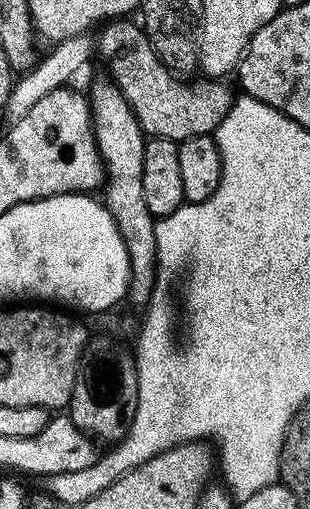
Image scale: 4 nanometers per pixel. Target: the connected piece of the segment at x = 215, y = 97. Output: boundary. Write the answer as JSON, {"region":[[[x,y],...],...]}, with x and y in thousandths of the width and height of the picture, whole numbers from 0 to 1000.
{"region":[[[358,39],[313,67],[313,106],[358,128],[368,159],[435,222],[461,261],[494,271],[529,271],[581,281],[616,269],[690,265],[726,236],[739,212],[758,202],[752,181],[719,157],[655,157],[632,169],[600,169],[600,159],[555,145],[526,120],[500,108],[474,65],[445,41]]]}

